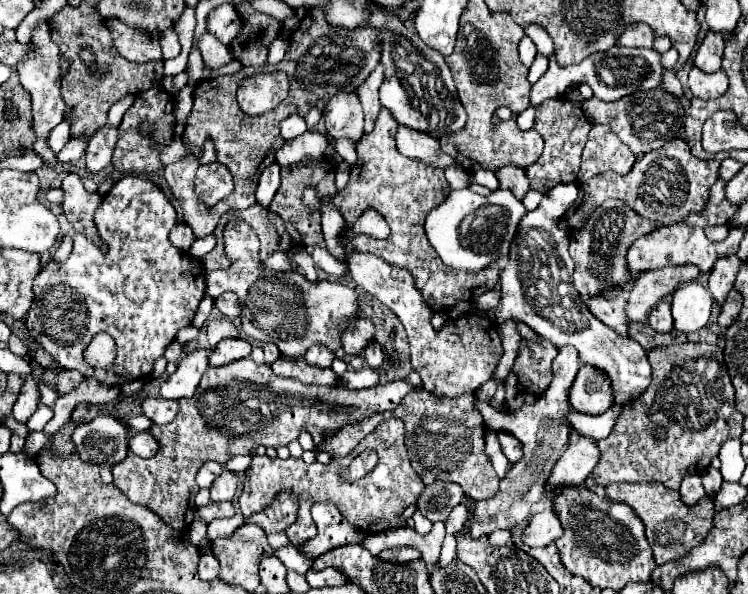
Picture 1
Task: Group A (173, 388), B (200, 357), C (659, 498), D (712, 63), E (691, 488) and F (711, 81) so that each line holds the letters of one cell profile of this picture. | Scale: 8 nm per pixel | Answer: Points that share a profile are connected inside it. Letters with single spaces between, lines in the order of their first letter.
A B
C
D
E
F

